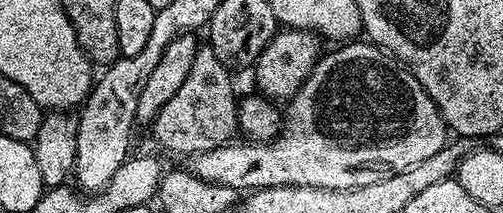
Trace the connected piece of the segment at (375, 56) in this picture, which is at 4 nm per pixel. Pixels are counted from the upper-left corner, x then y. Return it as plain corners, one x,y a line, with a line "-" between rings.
355,39
350,43
340,44
332,53
324,52
316,60
313,68
306,74
303,86
290,98
291,106
285,109
285,116
278,137
272,141
252,143
246,139
235,139
226,145
218,145
200,153
192,153
186,158
185,168
197,179
205,179
205,183
221,183
225,187
233,187
237,191
254,191
272,189
282,185
304,185
305,187
321,187
322,189
356,189
369,183
377,183
389,179
389,175
397,175
401,171
409,171
409,167
417,167
417,163
437,155
441,147
449,140
449,130
443,121
441,111
433,103
433,99
421,87
421,83
411,74
406,65
392,57
385,49
363,39

